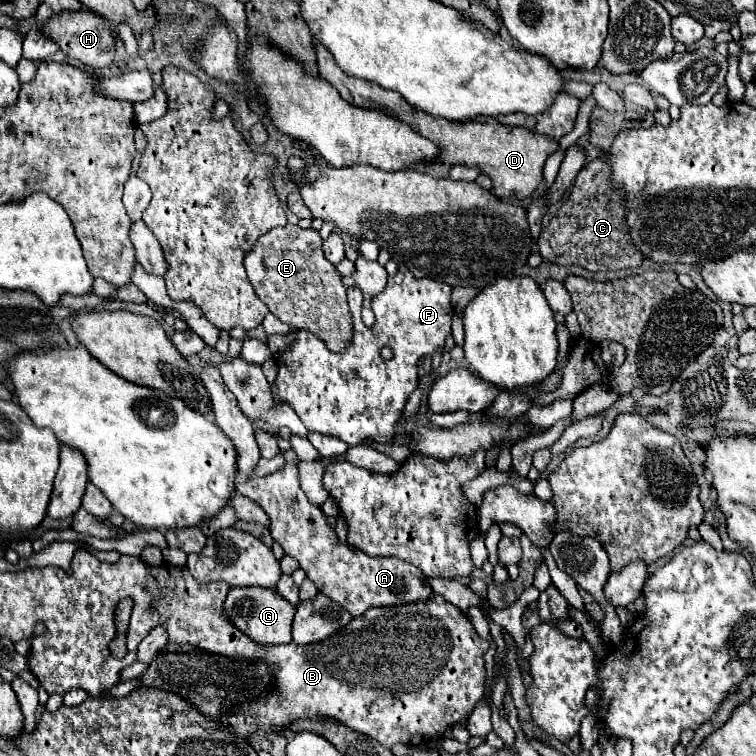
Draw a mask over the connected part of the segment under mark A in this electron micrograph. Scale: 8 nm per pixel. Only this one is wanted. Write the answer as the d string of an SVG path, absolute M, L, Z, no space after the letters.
M286 462L280 470L268 476L246 478L236 484L236 492L258 502L270 516L270 534L300 562L306 578L314 582L318 592L330 596L336 604L346 608L354 618L376 606L400 606L416 600L426 600L432 594L428 582L418 576L424 574L412 564L398 558L370 558L360 550L354 550L346 542L338 542L332 526L326 524L324 512L312 504L300 488L298 468L294 462Z

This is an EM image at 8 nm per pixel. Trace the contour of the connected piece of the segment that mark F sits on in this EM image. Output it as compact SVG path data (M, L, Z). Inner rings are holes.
M398 268L394 276L388 276L388 284L384 292L372 298L374 326L368 328L362 322L362 292L350 288L348 290L348 308L352 314L352 344L344 352L328 352L328 346L312 332L296 332L294 344L278 358L278 376L272 384L274 398L280 402L288 402L304 426L310 432L320 432L326 436L334 436L348 446L358 446L364 440L376 440L380 444L390 444L396 432L396 422L402 416L408 396L418 388L418 360L434 356L436 350L444 348L444 342L450 334L452 324L452 304L450 304L452 286L428 278L414 278L406 268ZM390 346L394 350L392 360L382 360L380 350Z

